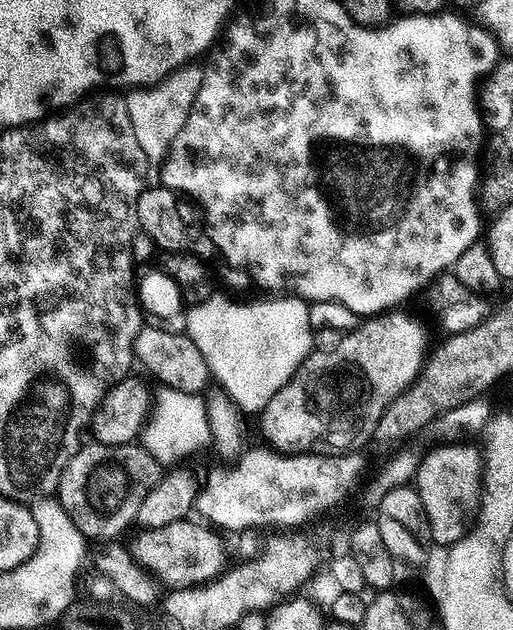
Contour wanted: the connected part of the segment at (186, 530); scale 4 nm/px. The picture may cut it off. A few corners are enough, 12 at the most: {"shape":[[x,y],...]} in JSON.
{"shape":[[192,518],[139,531],[132,559],[169,589],[214,580],[223,535]]}

